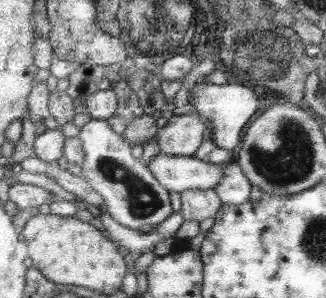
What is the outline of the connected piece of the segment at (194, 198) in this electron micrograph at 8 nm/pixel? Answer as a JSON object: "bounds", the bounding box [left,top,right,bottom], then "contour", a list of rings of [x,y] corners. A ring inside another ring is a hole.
{"bounds":[180,188,223,222],"contour":[[[215,188],[208,190],[192,189],[181,193],[182,209],[180,212],[185,220],[202,222],[220,212],[223,202]]]}

